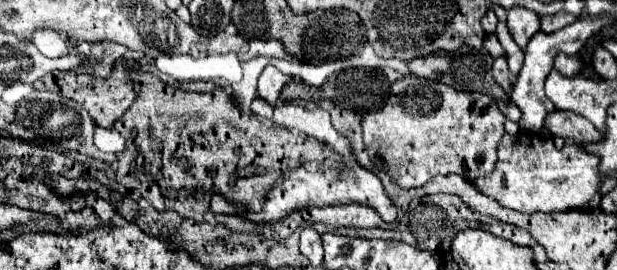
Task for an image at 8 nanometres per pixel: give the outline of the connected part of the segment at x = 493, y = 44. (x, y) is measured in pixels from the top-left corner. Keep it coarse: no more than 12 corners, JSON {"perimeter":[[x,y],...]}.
{"perimeter":[[487,34],[483,46],[493,58],[505,56],[495,34]]}

